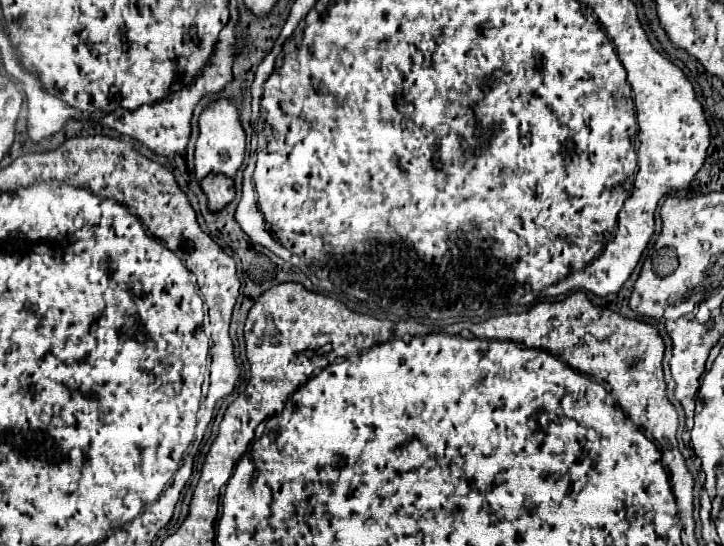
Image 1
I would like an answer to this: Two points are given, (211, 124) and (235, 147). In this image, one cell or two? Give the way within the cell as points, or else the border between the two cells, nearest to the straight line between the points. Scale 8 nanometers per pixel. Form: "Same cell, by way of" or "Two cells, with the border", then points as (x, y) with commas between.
Same cell, by way of (222, 133)

